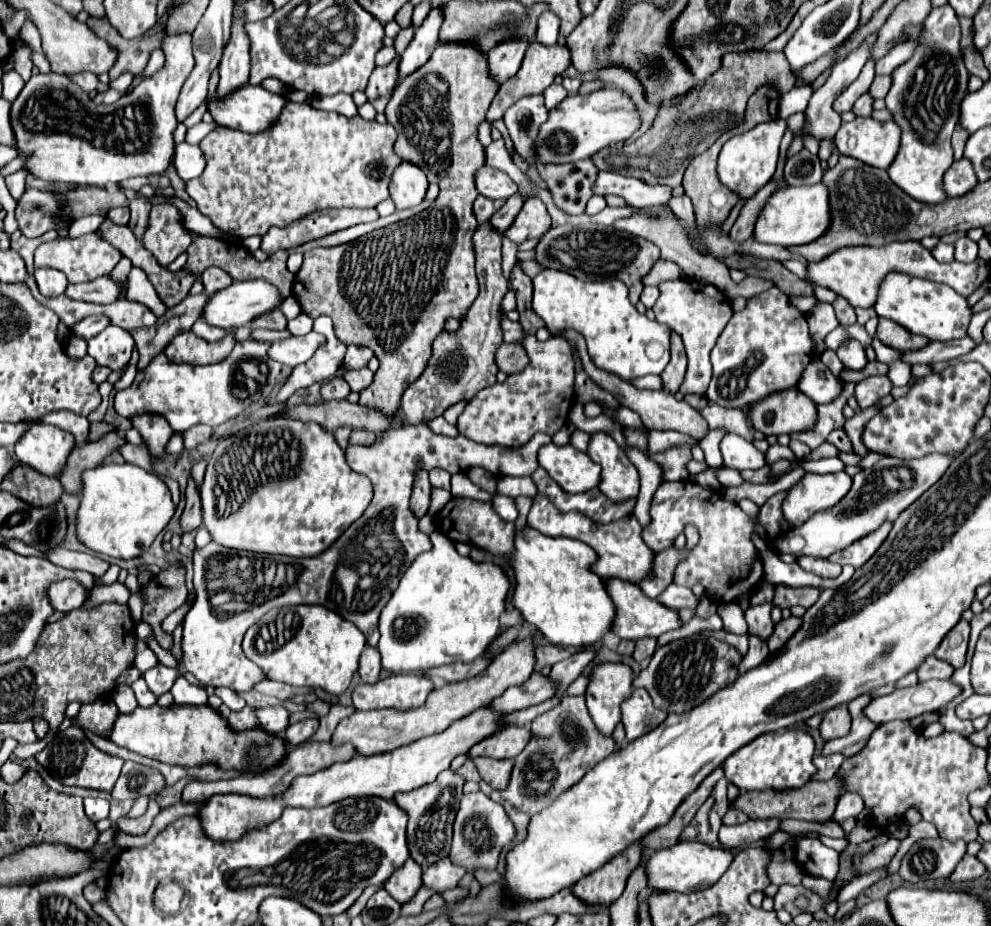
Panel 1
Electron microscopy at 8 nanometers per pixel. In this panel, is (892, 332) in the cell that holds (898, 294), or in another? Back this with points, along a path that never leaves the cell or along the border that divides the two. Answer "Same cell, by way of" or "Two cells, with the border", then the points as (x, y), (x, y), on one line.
Two cells, with the border (879, 317), (888, 318), (893, 322), (897, 322), (897, 324), (904, 326), (904, 329), (909, 330), (911, 334), (918, 334), (927, 337), (930, 341)

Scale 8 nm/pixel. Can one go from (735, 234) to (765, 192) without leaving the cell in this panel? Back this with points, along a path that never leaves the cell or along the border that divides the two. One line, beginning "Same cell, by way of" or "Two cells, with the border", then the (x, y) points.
Same cell, by way of (748, 214)

